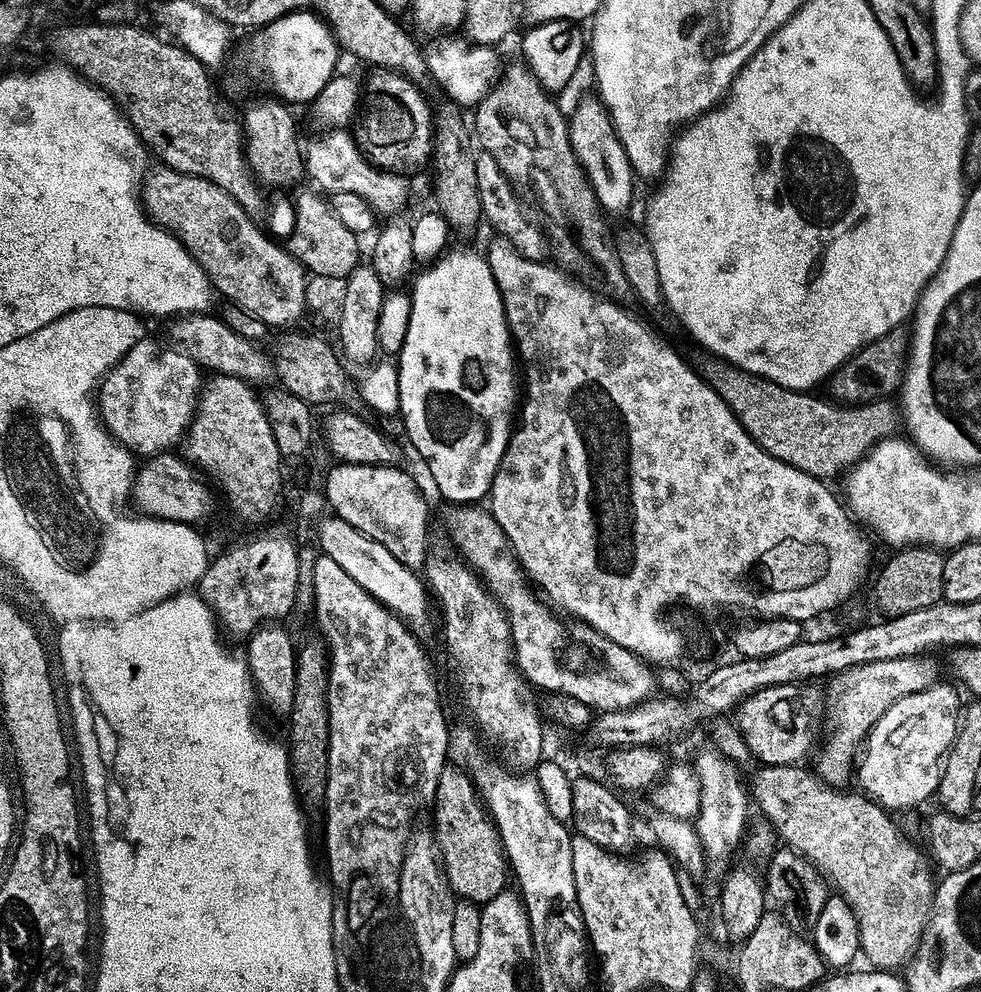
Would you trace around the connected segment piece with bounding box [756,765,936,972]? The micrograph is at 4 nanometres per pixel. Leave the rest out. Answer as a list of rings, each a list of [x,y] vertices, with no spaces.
[[[767,765],[762,769],[764,771],[764,776],[756,776],[757,783],[759,784],[759,787],[761,787],[760,790],[763,793],[762,797],[759,799],[758,808],[768,808],[768,812],[772,812],[772,816],[776,816],[776,820],[780,822],[780,828],[782,828],[782,832],[777,837],[782,839],[783,843],[790,844],[788,846],[794,852],[815,865],[820,873],[822,873],[826,880],[831,884],[831,887],[851,905],[859,922],[861,953],[863,954],[863,957],[867,958],[871,963],[869,965],[877,971],[894,972],[905,967],[919,946],[921,936],[923,936],[923,932],[928,924],[928,919],[930,918],[930,915],[932,915],[936,889],[935,880],[933,881],[928,873],[922,872],[922,860],[920,858],[919,850],[916,849],[914,845],[909,845],[904,840],[897,824],[892,820],[893,815],[868,796],[858,792],[856,792],[856,794],[848,794],[850,792],[833,789],[824,784],[811,769],[808,771],[806,770],[807,767],[801,765],[788,765],[786,767]]]

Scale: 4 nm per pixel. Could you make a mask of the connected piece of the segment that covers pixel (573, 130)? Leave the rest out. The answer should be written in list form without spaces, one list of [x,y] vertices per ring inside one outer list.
[[[591,92],[581,99],[578,109],[569,117],[568,129],[571,146],[594,186],[605,213],[614,218],[628,213],[634,202],[636,175],[599,95]]]

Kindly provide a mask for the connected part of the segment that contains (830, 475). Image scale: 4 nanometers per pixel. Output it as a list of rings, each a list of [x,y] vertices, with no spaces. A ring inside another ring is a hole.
[[[701,355],[700,361],[695,361],[694,367],[700,374],[701,380],[708,384],[728,403],[728,408],[736,415],[741,426],[752,436],[752,441],[761,450],[769,452],[778,458],[781,464],[789,464],[802,470],[805,476],[814,480],[832,482],[835,476],[843,477],[854,468],[877,444],[883,440],[893,439],[896,432],[902,428],[902,412],[899,407],[892,405],[888,398],[877,398],[871,402],[861,402],[855,406],[845,406],[831,399],[819,400],[816,394],[792,392],[788,388],[778,386],[769,380],[761,380],[759,376],[751,376],[732,364],[728,364],[718,356]]]

